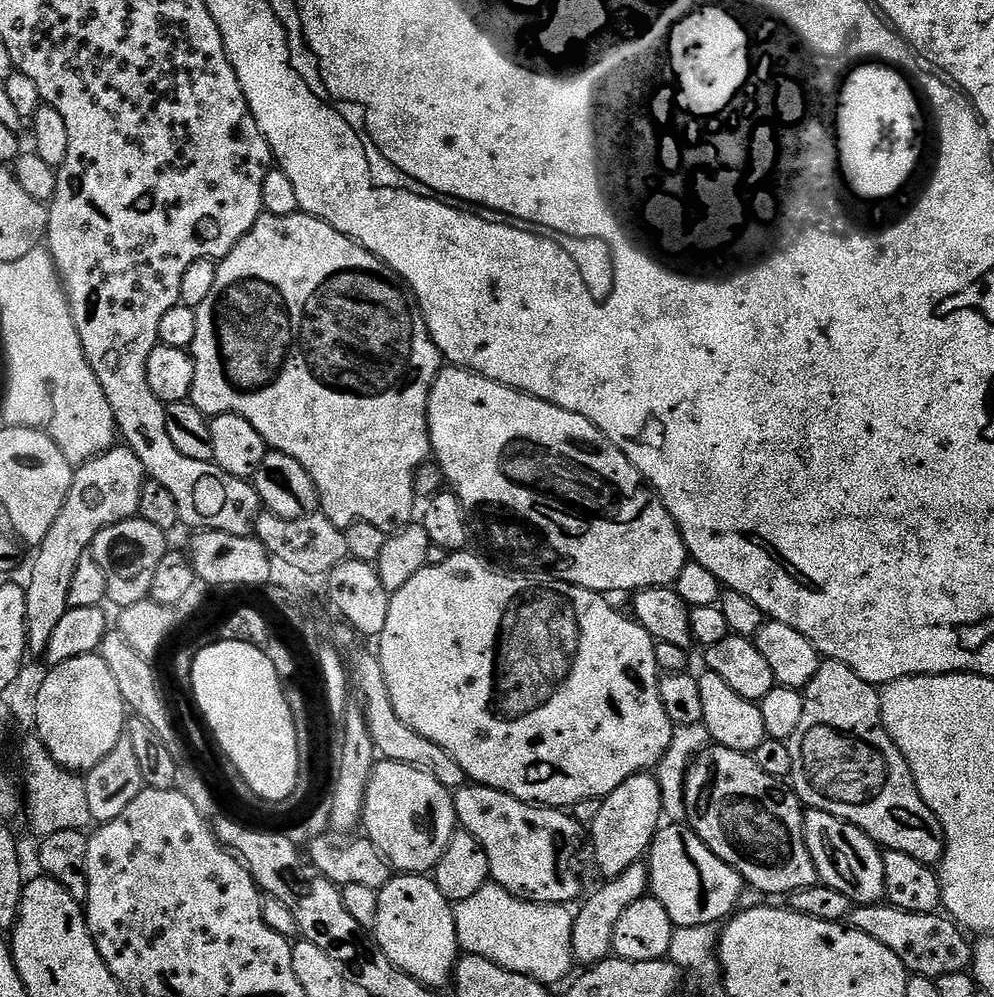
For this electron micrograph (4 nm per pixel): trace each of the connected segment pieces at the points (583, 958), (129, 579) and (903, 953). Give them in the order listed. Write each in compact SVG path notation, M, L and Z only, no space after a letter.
M641 862L622 870L622 874L611 877L588 901L585 899L579 905L581 908L575 909L572 918L572 954L575 963L591 966L605 959L612 952L612 935L618 918L622 918L622 914L626 914L626 910L630 910L634 902L649 895L649 892L648 866Z
M139 518L123 520L106 526L94 538L90 555L106 578L108 591L107 603L117 604L123 610L138 602L149 599L150 582L154 582L154 573L158 571L158 562L170 551L169 537L158 526Z
M881 902L853 907L847 923L862 934L870 934L874 942L882 942L882 946L894 950L912 976L928 976L936 981L942 974L958 974L972 967L973 945L970 940L968 944L965 929L947 915L914 914Z

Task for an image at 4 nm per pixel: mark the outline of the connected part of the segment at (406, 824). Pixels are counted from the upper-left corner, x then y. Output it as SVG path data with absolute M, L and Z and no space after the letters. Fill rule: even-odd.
M381 759L372 772L368 789L364 795L364 814L362 828L366 838L378 846L388 863L400 874L428 874L435 869L442 858L452 835L458 831L456 802L453 793L443 788L434 777L402 762Z

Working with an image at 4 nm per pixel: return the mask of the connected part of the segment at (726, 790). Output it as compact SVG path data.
M719 746L707 747L694 759L688 768L688 776L685 778L684 784L684 798L687 812L686 820L692 831L698 834L698 838L702 838L702 842L706 842L706 846L710 846L710 850L714 854L718 854L718 858L722 858L722 862L726 862L731 868L735 868L737 874L744 879L744 883L749 889L757 888L758 891L765 892L768 896L784 896L784 898L788 898L791 897L793 892L801 892L807 888L817 887L816 867L812 861L808 844L804 841L805 805L791 787L785 786L781 781L770 778L770 774L765 774L758 766L755 755Z

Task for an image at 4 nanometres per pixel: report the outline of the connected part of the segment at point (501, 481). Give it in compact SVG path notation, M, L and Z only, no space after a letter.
M444 366L430 390L428 436L432 439L431 455L443 473L447 487L455 492L459 500L463 504L476 504L476 500L496 500L496 504L504 504L504 508L516 508L516 512L524 512L524 520L532 520L532 524L536 524L536 528L532 528L532 536L544 536L544 544L540 544L540 548L552 548L552 560L556 560L555 579L562 580L565 584L573 584L601 594L635 594L644 588L666 588L675 585L678 574L682 574L682 566L690 562L688 547L684 545L682 534L674 518L666 510L663 500L654 494L651 487L646 486L640 472L629 462L626 454L622 454L622 450L609 442L589 420L582 418L582 414L562 410L550 402L527 396L516 388L508 388L490 378L479 376L477 372L469 372L466 368Z

